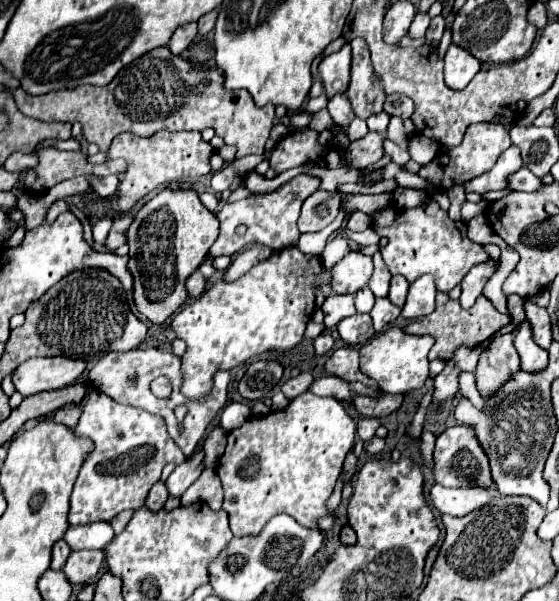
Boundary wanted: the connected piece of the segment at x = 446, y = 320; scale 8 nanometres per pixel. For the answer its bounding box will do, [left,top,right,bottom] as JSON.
[404,292,512,361]

